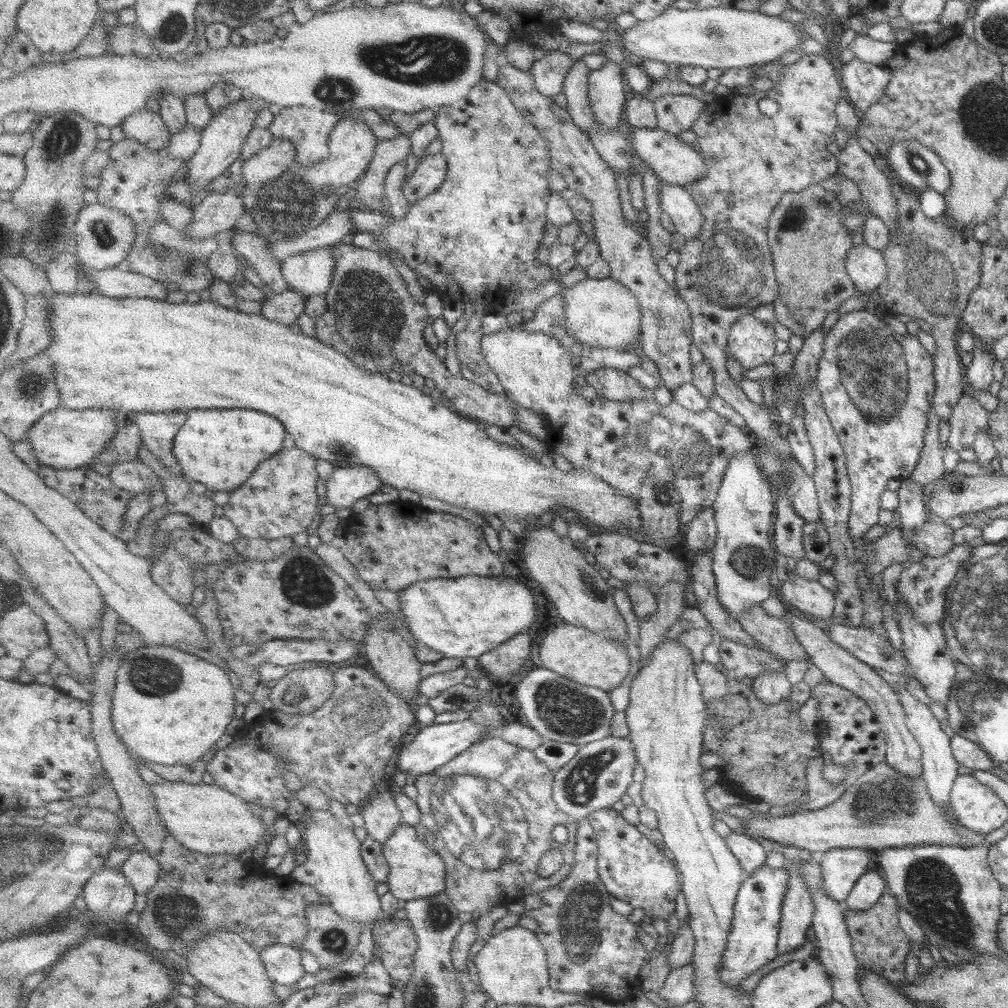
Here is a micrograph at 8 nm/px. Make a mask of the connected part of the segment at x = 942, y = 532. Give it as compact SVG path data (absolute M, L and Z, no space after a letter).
M928 518L926 523L914 533L910 544L914 544L920 552L924 552L925 557L940 557L954 546L954 532L946 522Z

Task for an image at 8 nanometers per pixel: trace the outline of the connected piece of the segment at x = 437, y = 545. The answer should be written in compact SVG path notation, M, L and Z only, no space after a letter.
M398 500L371 505L361 514L353 513L344 523L344 530L338 540L340 550L359 568L360 574L375 590L400 592L415 583L431 579L456 579L471 575L500 578L504 574L504 562L488 546L483 528L478 528L474 522L456 514L432 512L420 504Z

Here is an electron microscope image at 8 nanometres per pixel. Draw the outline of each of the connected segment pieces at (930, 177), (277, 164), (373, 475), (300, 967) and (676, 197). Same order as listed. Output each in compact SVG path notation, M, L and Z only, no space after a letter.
M899 140L884 156L891 173L911 190L932 189L946 194L950 187L949 171L940 157L917 140Z
M275 139L271 147L245 161L245 180L249 186L276 182L296 165L298 155L299 150L291 139Z
M362 464L352 467L335 467L327 487L327 503L334 508L354 508L358 500L380 493L385 482L372 468Z
M272 945L262 953L268 972L276 983L292 987L306 976L301 949L290 945Z
M662 182L660 187L663 209L673 219L676 231L687 240L699 238L705 224L705 216L691 189Z

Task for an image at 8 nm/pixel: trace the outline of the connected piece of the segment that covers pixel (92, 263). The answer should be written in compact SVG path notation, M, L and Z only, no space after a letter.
M101 202L83 208L75 231L77 232L75 252L82 264L97 271L124 267L138 236L135 222L131 216L119 208L110 208Z

